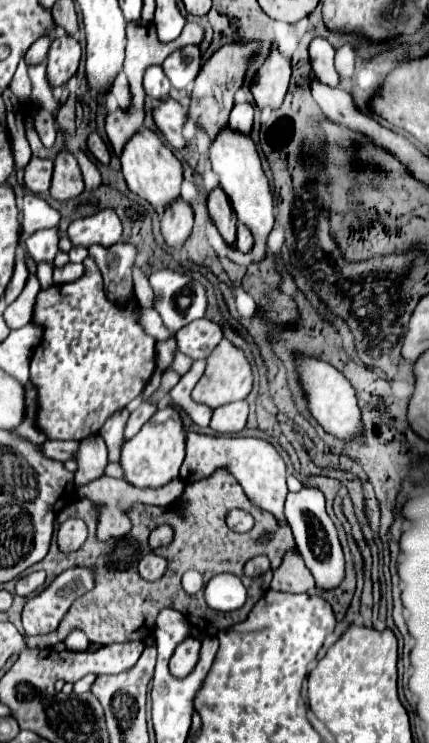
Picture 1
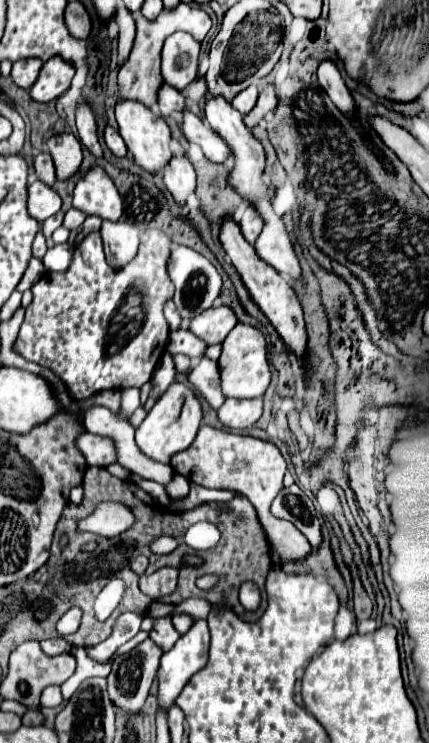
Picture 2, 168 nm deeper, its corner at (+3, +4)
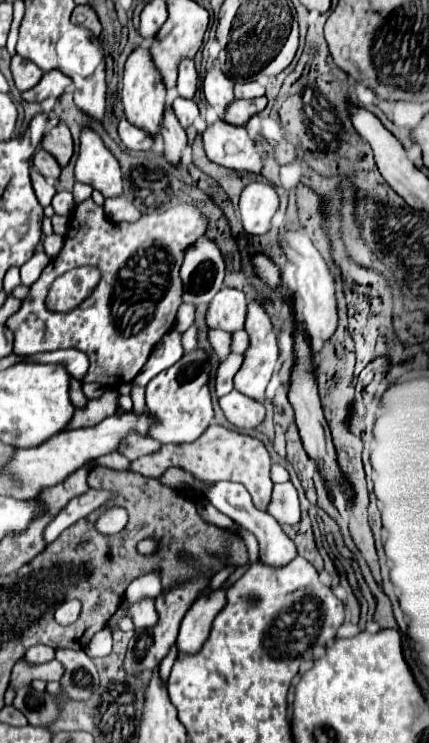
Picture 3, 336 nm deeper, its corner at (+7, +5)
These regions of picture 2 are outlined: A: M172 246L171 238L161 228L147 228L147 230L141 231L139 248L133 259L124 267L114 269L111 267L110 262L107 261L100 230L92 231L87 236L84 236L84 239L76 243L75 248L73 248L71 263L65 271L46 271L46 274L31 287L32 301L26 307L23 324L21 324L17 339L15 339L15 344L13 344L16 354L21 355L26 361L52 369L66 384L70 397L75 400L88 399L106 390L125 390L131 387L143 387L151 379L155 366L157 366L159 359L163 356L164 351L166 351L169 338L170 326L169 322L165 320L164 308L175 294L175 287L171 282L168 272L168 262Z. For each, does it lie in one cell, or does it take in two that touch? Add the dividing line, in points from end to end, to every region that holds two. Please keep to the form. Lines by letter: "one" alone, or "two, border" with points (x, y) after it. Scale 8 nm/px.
A: one

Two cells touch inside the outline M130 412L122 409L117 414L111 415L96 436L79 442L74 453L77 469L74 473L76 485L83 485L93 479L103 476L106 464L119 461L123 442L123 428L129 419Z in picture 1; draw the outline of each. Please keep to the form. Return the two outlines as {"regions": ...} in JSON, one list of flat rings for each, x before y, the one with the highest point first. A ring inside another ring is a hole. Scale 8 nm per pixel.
{"regions":[[[126,408,117,411,117,414,111,415,100,430,99,435,104,438,104,442,108,446,108,462,117,463,119,461,119,452,124,446,123,428,125,428,129,416,130,412]],[[99,434,79,442,74,453,77,469,74,473,76,485,83,485,103,476,108,462,108,446]]]}

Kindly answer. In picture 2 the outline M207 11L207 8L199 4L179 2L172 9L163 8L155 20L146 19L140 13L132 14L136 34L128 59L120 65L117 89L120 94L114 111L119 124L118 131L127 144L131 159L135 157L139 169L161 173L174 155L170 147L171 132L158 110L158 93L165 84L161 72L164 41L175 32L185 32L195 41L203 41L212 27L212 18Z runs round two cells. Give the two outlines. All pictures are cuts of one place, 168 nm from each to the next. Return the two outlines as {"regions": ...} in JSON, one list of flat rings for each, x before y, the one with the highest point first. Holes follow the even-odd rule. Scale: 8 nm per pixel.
{"regions":[[[179,2,172,9,163,8,161,14,155,20,146,19,143,14,132,14,136,23,136,34,133,46,128,55,128,59,121,63,121,69,118,76,118,99,138,100,140,103,146,104,146,107,159,113,158,110,158,93,162,90,165,79,161,72,162,63,162,47,167,37,175,32,185,32,192,36,197,42,203,41,209,29,212,27,212,18,208,9,199,4,189,4]],[[118,99,114,111,116,121,119,124,118,131,127,144,131,159,135,157,135,163,139,165,136,167,151,173,161,173,163,167,169,163,169,160,174,155,170,147,172,135,162,115,154,112,154,110,146,107,146,104,140,103,138,100]]]}

